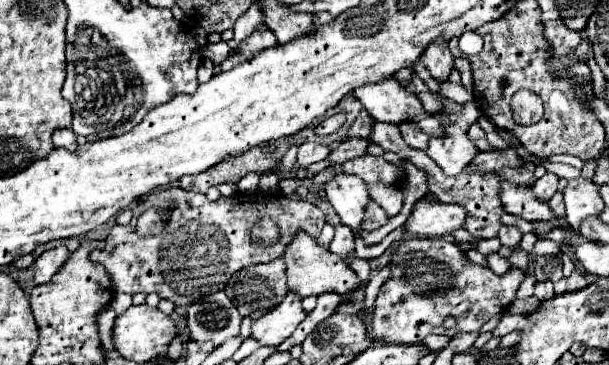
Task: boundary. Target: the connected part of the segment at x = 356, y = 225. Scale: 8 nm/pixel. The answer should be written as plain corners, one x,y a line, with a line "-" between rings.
342,174
342,176
336,176
330,184
326,184
324,190
340,220
346,226
350,226
354,232
358,232
364,220
366,206
372,200
368,194
366,182
358,180
356,176

